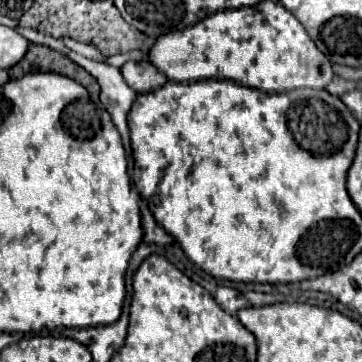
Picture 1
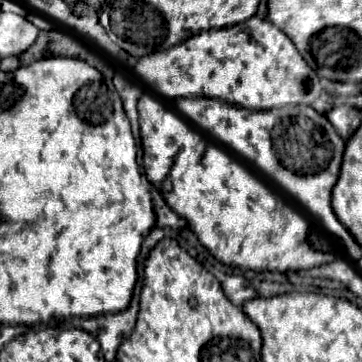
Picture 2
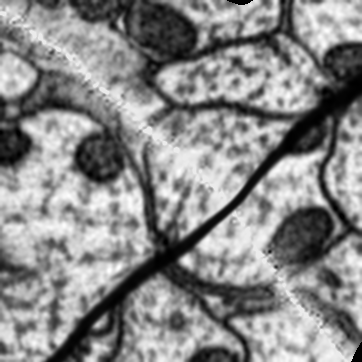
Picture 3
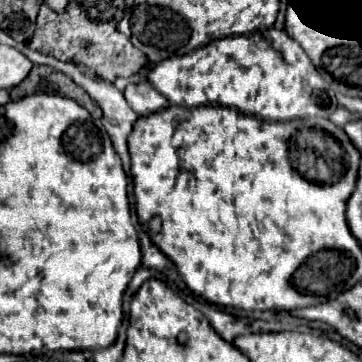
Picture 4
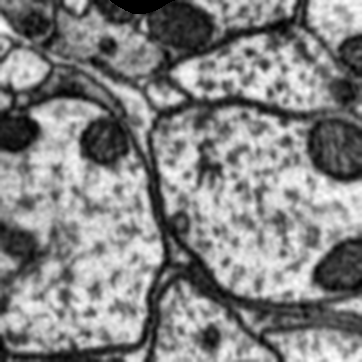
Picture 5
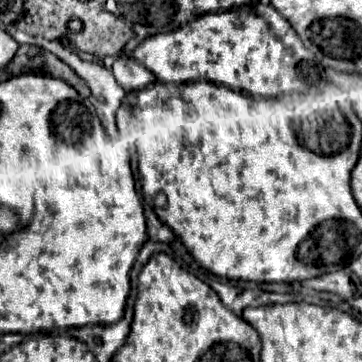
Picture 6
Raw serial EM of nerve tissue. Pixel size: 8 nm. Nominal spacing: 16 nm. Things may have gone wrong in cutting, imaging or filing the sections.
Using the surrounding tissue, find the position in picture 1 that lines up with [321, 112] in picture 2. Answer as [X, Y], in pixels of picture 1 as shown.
[335, 95]

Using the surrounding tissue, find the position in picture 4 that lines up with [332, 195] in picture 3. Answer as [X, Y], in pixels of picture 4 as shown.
[358, 233]

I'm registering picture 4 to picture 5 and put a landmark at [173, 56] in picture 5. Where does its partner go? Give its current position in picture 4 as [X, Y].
[152, 58]

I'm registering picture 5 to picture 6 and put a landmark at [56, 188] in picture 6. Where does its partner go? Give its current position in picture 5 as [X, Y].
[75, 213]

